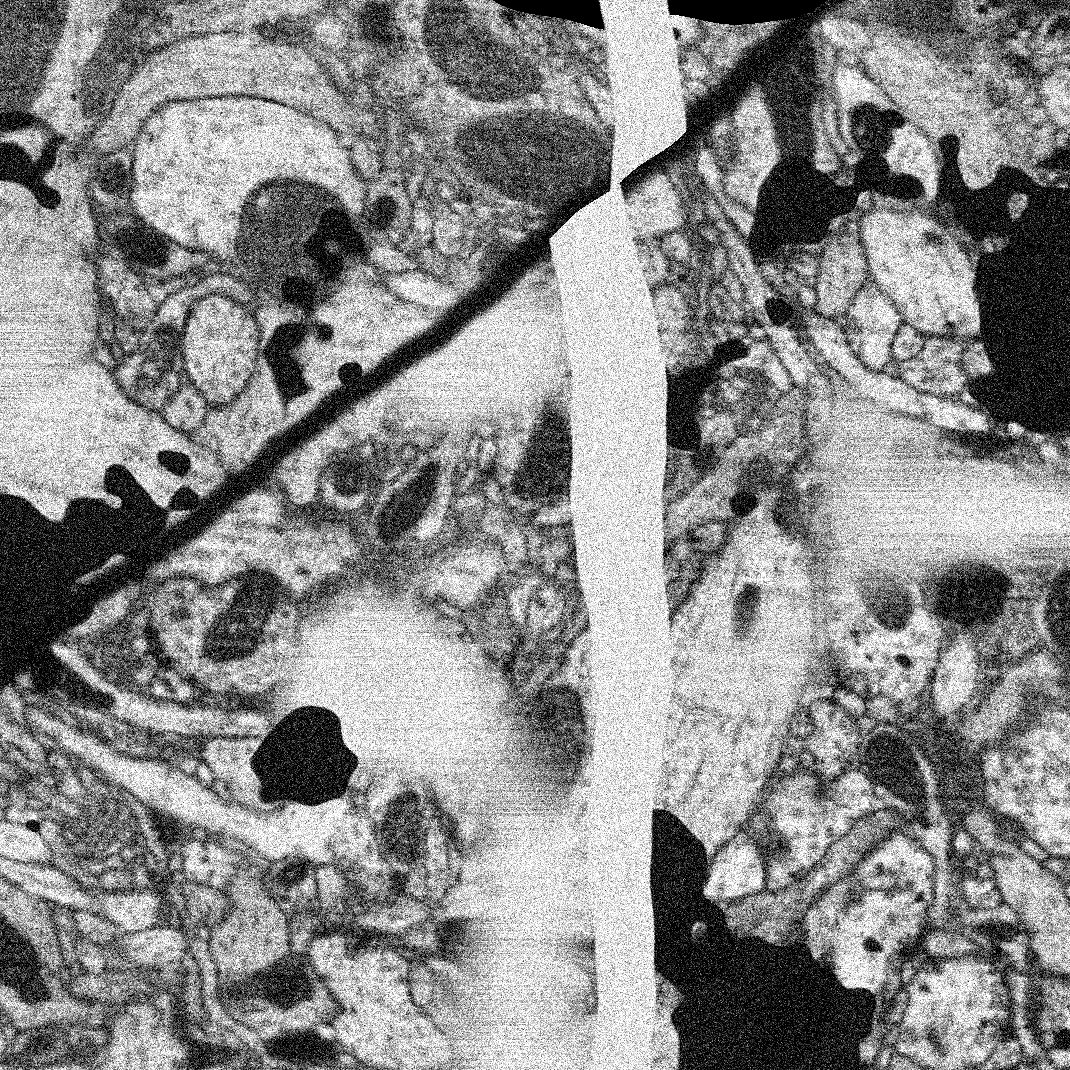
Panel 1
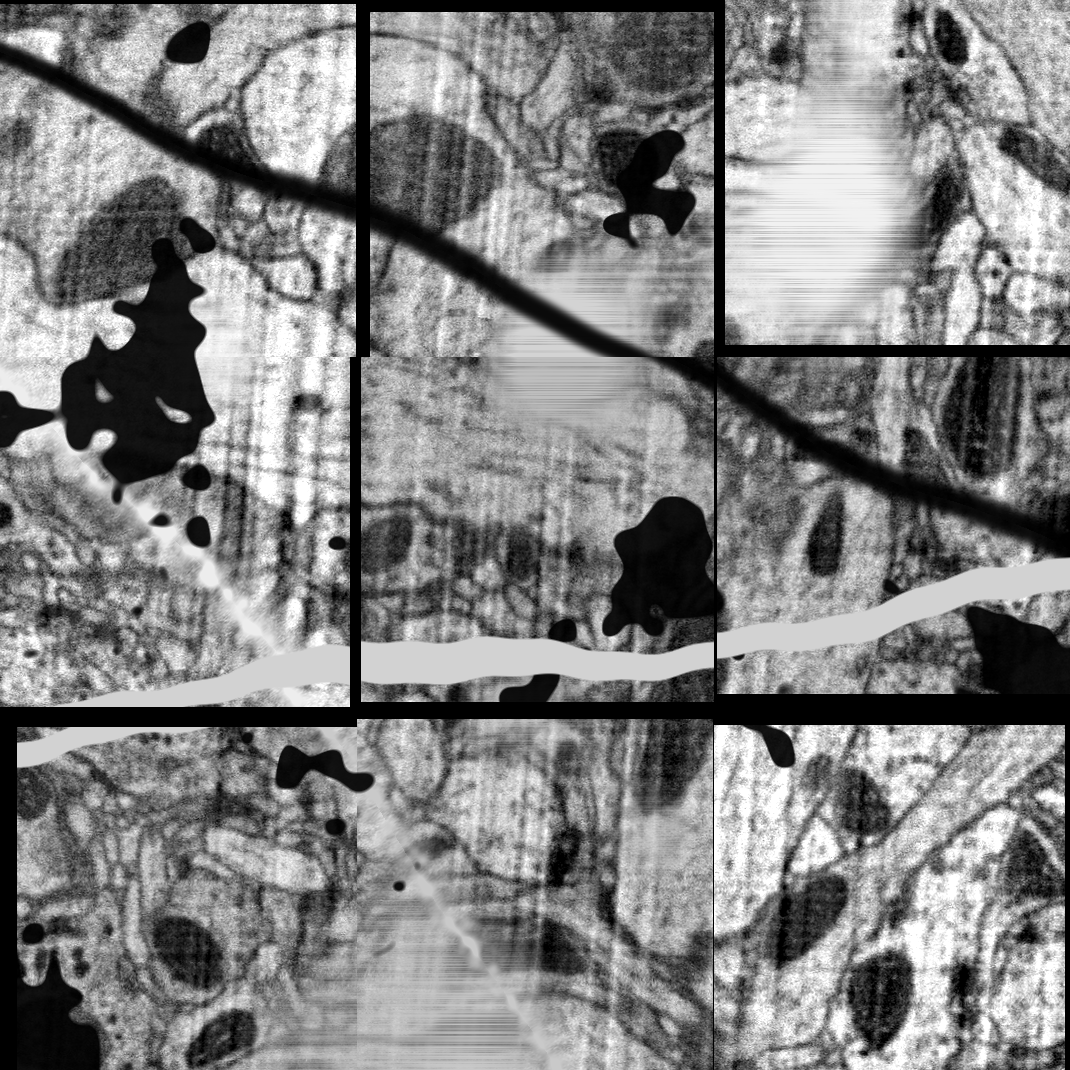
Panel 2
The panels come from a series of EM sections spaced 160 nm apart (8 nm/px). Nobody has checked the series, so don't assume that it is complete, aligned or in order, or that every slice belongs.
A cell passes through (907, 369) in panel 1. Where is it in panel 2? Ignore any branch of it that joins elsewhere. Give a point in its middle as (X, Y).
(1027, 296)

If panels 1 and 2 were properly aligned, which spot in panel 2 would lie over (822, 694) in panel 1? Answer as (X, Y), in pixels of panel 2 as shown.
(917, 573)

